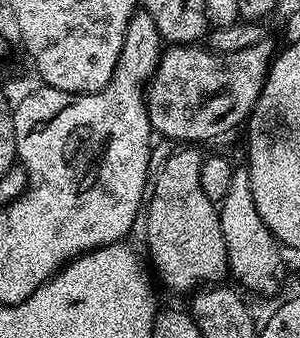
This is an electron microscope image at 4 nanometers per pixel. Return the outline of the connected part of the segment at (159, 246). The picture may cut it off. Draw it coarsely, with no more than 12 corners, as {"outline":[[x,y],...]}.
{"outline":[[204,155],[157,164],[146,247],[164,286],[187,293],[228,275]]}

